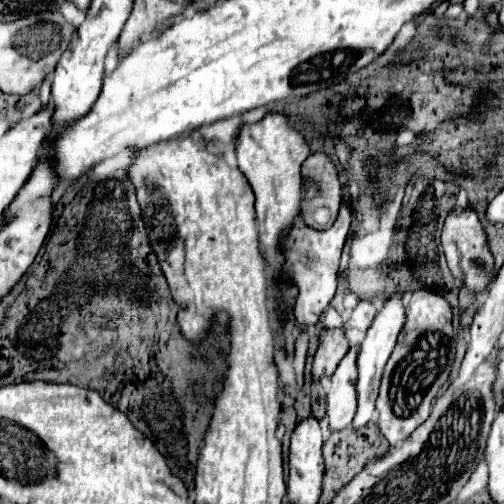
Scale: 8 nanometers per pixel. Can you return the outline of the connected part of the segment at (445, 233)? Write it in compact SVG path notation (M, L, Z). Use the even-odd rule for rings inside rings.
M466 208L460 216L452 212L446 218L446 224L442 230L442 248L444 248L448 268L450 268L450 274L454 276L454 280L464 284L474 294L482 292L494 280L494 256L488 248L486 232L472 208Z

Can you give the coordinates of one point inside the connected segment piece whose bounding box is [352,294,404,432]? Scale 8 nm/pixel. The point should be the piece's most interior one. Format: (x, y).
(381, 337)

